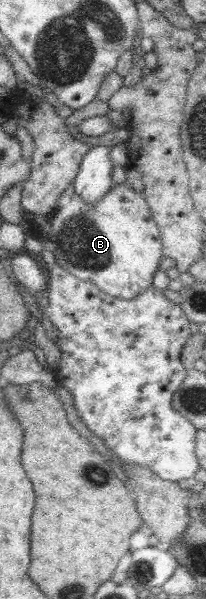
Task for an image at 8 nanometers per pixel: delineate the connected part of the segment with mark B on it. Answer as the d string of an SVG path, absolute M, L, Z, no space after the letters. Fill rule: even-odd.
M115 183L95 204L87 205L74 193L66 206L58 207L48 216L54 238L54 258L69 274L89 281L99 290L115 298L131 300L153 287L153 278L163 257L161 234L143 194L136 193L128 183Z

